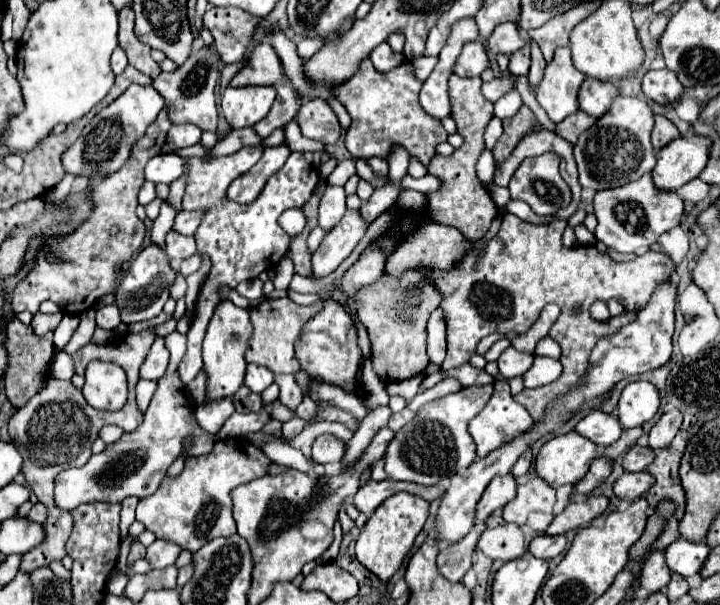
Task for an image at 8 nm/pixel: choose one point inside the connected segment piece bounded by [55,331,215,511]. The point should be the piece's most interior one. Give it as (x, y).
(135, 465)

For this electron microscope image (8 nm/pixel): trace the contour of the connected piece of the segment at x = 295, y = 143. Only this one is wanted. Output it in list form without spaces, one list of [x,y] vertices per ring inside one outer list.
[[[289,121],[285,125],[285,137],[287,137],[285,139],[287,141],[287,147],[291,151],[305,153],[305,151],[323,151],[325,149],[325,145],[321,145],[319,141],[313,141],[313,139],[303,137],[303,133],[301,133],[301,129],[299,129],[299,125],[295,121]]]

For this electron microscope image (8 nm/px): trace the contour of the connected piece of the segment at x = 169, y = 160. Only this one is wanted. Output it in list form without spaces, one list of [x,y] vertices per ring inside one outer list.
[[[167,153],[167,155],[157,155],[153,157],[147,167],[145,167],[145,179],[153,183],[173,183],[183,175],[185,169],[185,159],[177,153]]]

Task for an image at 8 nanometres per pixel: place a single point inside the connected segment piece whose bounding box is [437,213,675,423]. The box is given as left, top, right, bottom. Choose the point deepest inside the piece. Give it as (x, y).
(503, 287)

